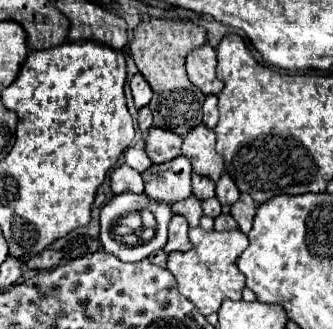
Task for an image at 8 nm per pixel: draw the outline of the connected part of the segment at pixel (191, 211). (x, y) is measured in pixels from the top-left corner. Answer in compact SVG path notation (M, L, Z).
M189 196L185 200L179 200L171 206L171 210L175 214L181 214L187 218L189 222L189 228L197 228L199 226L199 220L203 216L203 210L201 210L201 202L195 198L195 196Z

